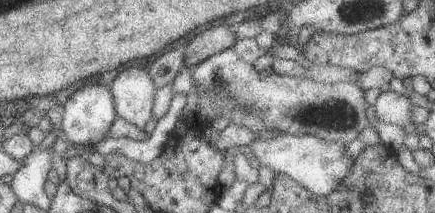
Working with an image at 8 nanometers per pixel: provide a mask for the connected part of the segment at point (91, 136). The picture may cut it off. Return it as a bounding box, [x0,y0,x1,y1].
[62,81,120,147]

